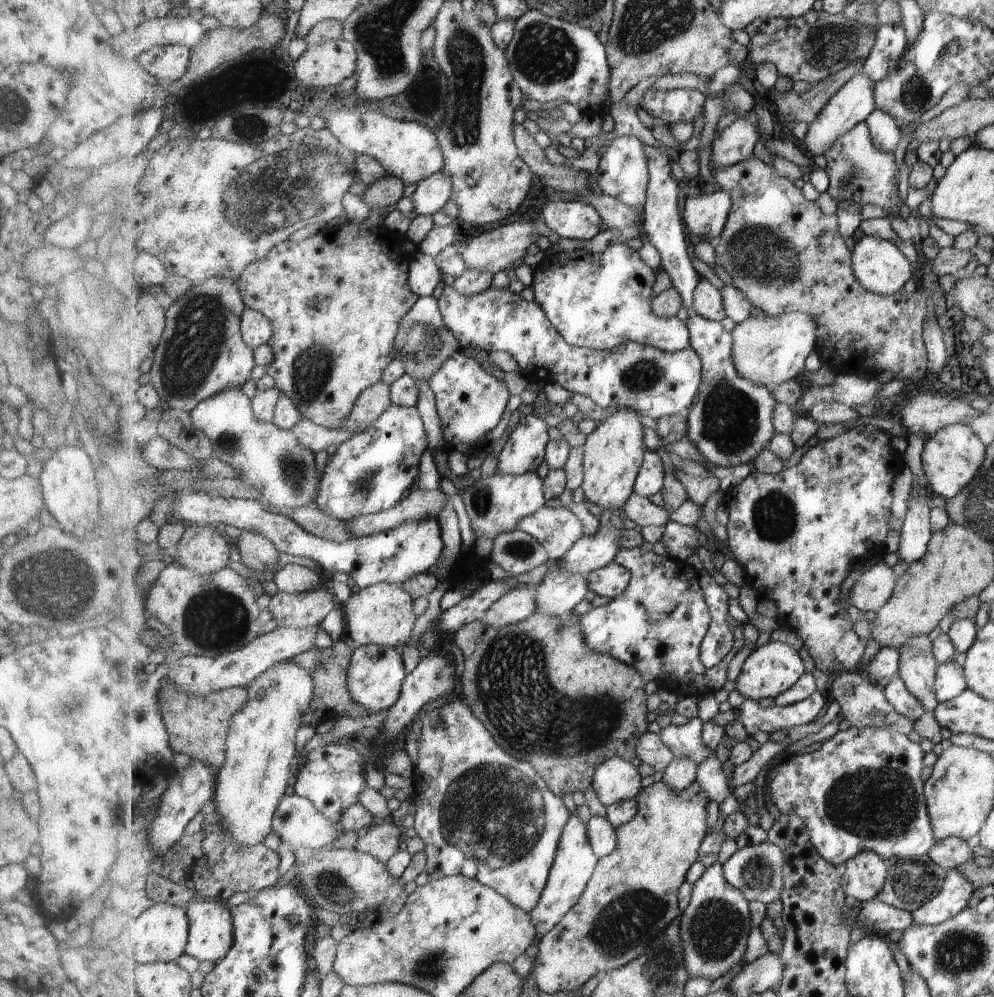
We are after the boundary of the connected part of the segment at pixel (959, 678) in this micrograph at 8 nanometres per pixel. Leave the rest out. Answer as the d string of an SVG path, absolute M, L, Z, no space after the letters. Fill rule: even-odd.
M949 661L938 666L935 688L941 703L957 698L968 688L964 665Z

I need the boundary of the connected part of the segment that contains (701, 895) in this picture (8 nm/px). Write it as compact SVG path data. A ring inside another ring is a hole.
M717 861L710 866L694 884L690 905L680 918L685 964L691 978L716 981L743 964L753 927L750 912L750 901L726 879L723 864Z

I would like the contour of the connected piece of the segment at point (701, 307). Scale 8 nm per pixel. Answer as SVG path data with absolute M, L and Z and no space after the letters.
M705 277L695 289L693 308L702 317L712 321L722 322L727 317L723 293Z

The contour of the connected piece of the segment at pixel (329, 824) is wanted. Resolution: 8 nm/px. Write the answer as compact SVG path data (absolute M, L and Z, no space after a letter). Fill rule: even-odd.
M295 792L281 799L274 816L273 832L294 849L330 845L342 831L341 824L329 820L312 800Z

